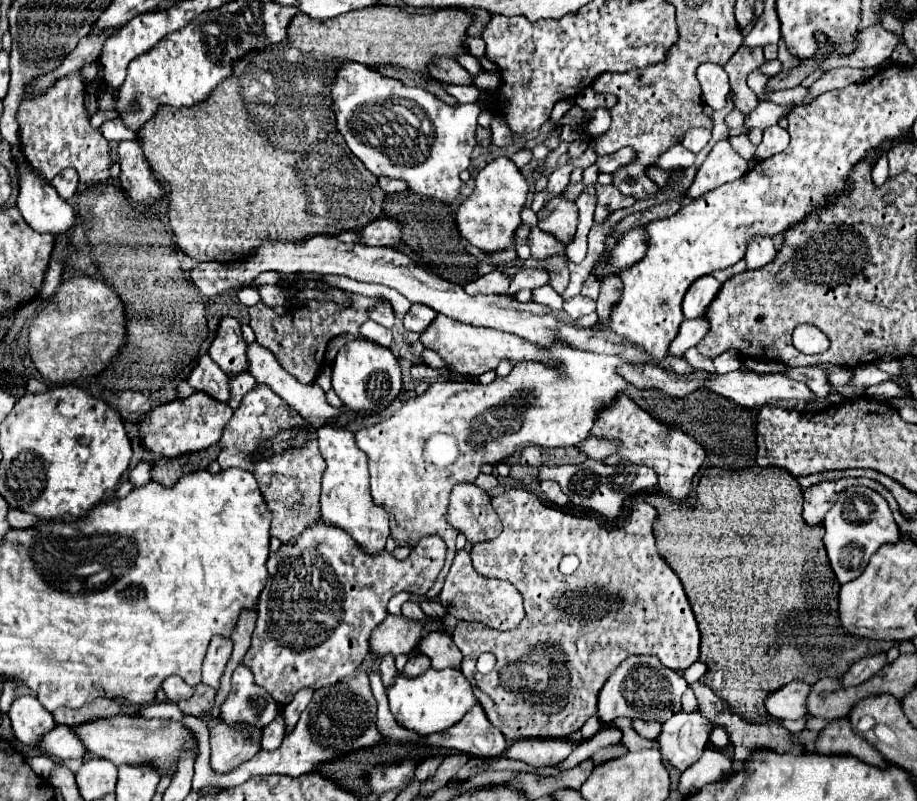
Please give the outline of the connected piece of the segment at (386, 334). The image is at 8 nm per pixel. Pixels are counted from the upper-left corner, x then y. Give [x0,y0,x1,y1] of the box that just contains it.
[360,319,392,347]

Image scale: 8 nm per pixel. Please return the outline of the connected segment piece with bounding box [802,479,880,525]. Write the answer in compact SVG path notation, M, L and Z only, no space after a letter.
M842 479L826 485L814 485L803 492L803 512L802 517L808 525L820 525L823 522L826 511L834 505L834 497L848 487L864 485L874 489L876 493L880 491L880 483L872 479Z

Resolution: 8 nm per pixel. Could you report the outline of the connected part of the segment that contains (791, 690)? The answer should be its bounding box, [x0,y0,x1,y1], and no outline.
[766,681,810,719]

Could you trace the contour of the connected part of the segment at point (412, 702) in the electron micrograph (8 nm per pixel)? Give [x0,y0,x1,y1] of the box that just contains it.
[386,669,474,735]

